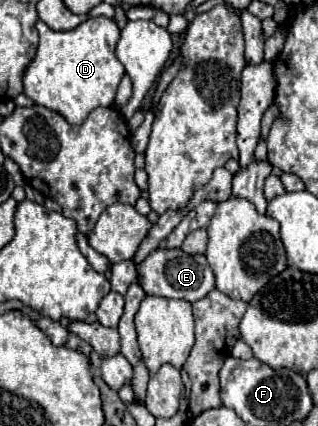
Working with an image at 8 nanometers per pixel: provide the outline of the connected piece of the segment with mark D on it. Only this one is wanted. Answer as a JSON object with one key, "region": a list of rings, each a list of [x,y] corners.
{"region":[[[90,17],[70,31],[54,31],[44,21],[38,21],[36,29],[40,35],[40,43],[36,57],[24,71],[24,93],[36,105],[44,105],[56,113],[62,113],[62,117],[66,117],[66,121],[72,125],[82,125],[90,111],[96,107],[110,107],[114,103],[120,79],[124,77],[124,65],[116,57],[116,43],[120,33],[118,25],[108,17]]]}

